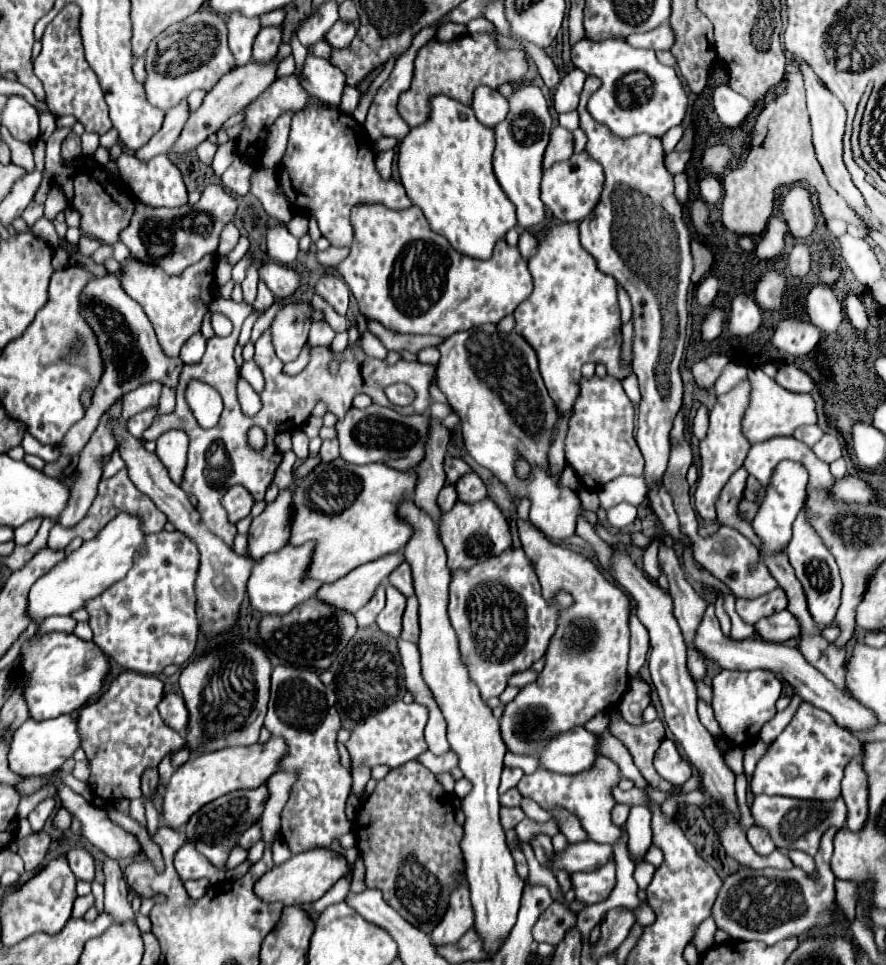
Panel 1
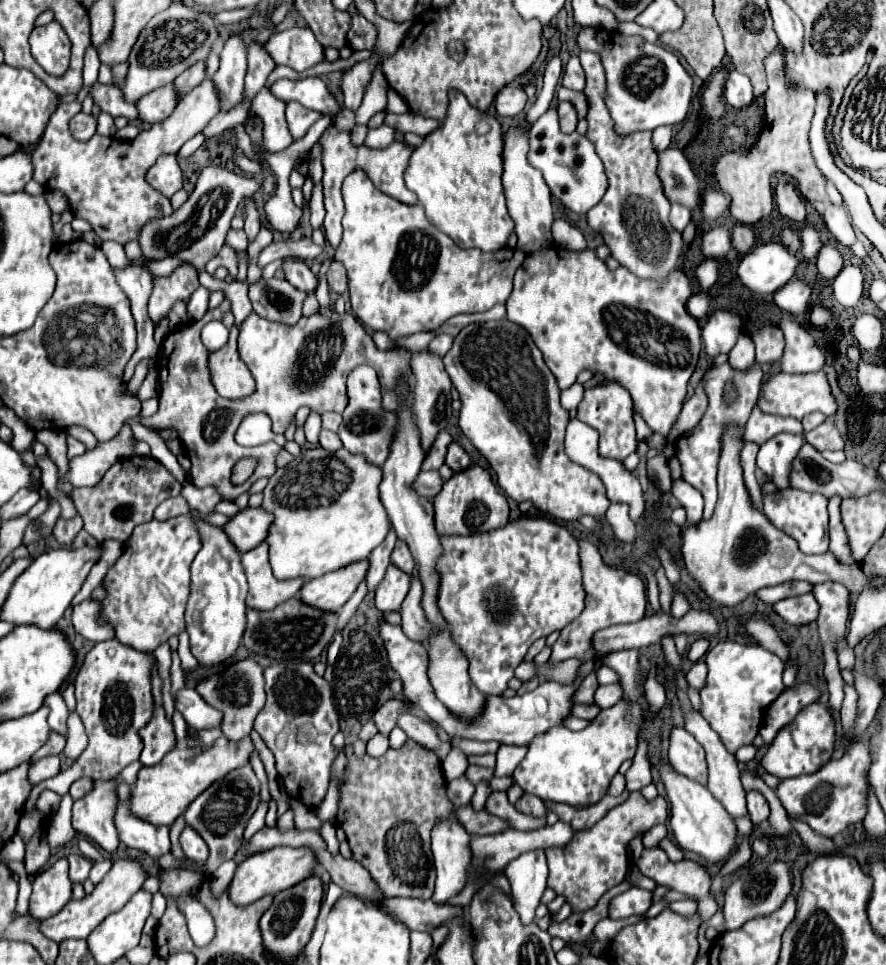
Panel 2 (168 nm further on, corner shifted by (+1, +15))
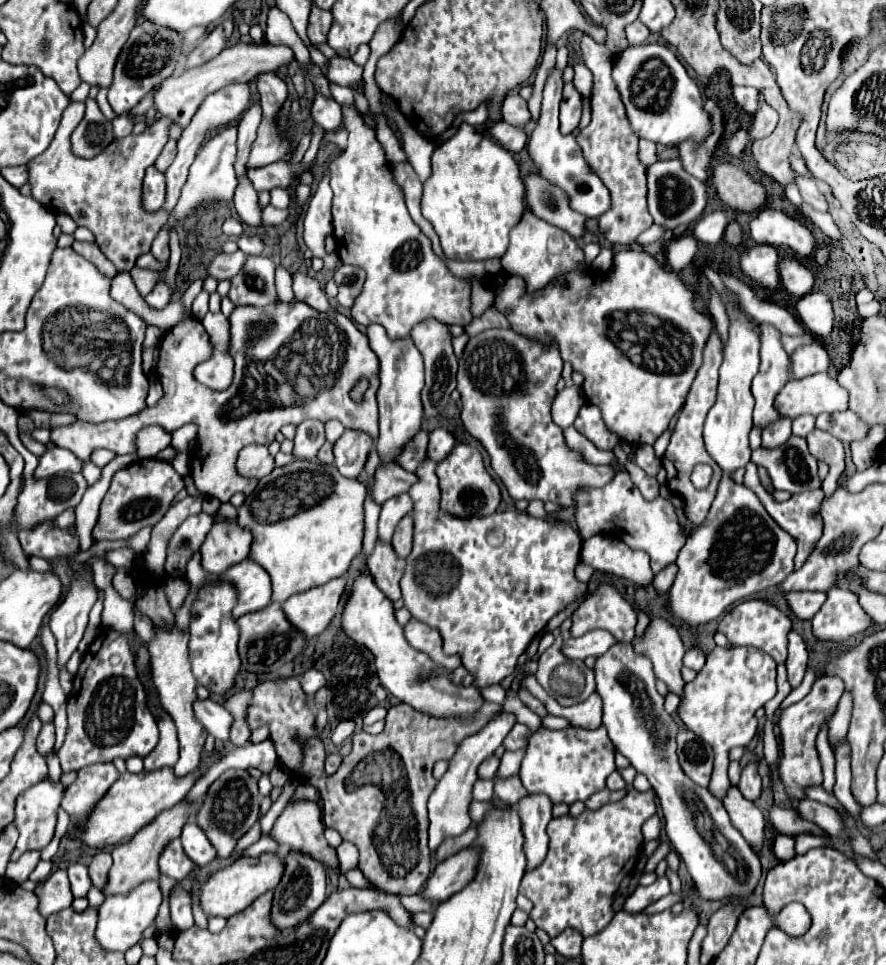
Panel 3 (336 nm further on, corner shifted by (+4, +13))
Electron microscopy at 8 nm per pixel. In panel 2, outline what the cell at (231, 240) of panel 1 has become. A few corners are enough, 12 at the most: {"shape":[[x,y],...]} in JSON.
{"shape":[[230,228],[226,244],[236,250],[246,250],[248,238],[244,230]]}

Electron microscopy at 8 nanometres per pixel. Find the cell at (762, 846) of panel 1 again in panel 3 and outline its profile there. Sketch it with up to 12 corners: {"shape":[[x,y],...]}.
{"shape":[[759,760],[749,762],[739,780],[739,790],[747,800],[759,798]]}

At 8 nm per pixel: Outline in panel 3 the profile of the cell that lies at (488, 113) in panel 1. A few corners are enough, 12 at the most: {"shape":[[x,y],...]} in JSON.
{"shape":[[517,92],[503,102],[503,120],[523,128],[531,120],[527,102]]}

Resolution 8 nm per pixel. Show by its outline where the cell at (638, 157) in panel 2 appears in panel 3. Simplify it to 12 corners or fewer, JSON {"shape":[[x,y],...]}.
{"shape":[[581,40],[593,72],[591,124],[577,134],[611,192],[599,218],[611,244],[647,230],[645,166],[611,78],[611,52]]}

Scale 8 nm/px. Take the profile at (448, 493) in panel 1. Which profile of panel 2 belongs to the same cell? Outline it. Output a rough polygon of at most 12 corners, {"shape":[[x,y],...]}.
{"shape":[[438,470],[420,472],[414,488],[418,494],[434,498],[442,490]]}

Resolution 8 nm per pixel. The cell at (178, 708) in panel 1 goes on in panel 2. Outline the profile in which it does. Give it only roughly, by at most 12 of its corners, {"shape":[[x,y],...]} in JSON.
{"shape":[[196,690],[176,692],[174,708],[194,730],[218,728],[220,712]]}

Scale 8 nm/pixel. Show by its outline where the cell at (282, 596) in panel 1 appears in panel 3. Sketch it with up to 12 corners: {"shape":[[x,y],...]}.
{"shape":[[245,560],[217,576],[237,590],[233,618],[271,602],[271,580]]}

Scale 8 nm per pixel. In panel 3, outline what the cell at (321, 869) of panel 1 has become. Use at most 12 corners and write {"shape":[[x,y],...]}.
{"shape":[[277,854],[243,856],[199,890],[205,916],[245,910],[283,874]]}

